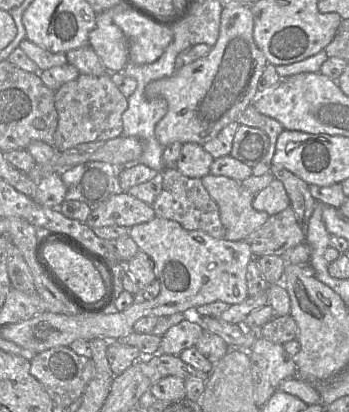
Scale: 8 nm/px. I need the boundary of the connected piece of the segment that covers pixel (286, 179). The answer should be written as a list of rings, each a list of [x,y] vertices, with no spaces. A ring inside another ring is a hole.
[[[274,163],[271,164],[270,172],[275,179],[283,183],[290,199],[290,207],[294,210],[300,226],[305,229],[316,204],[309,185],[295,174]]]

